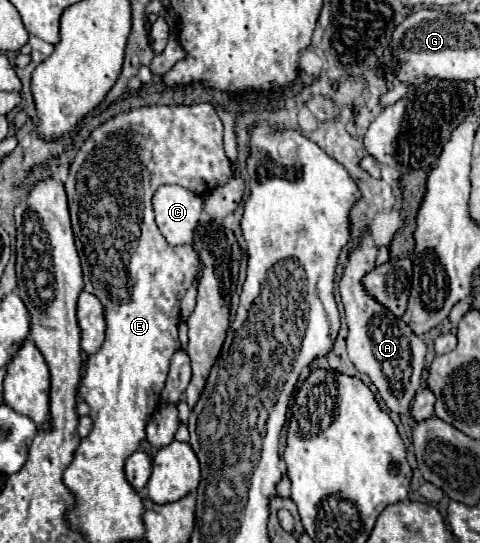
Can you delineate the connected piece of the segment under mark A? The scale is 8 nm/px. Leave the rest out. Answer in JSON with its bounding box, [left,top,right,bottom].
[340,231,426,415]

